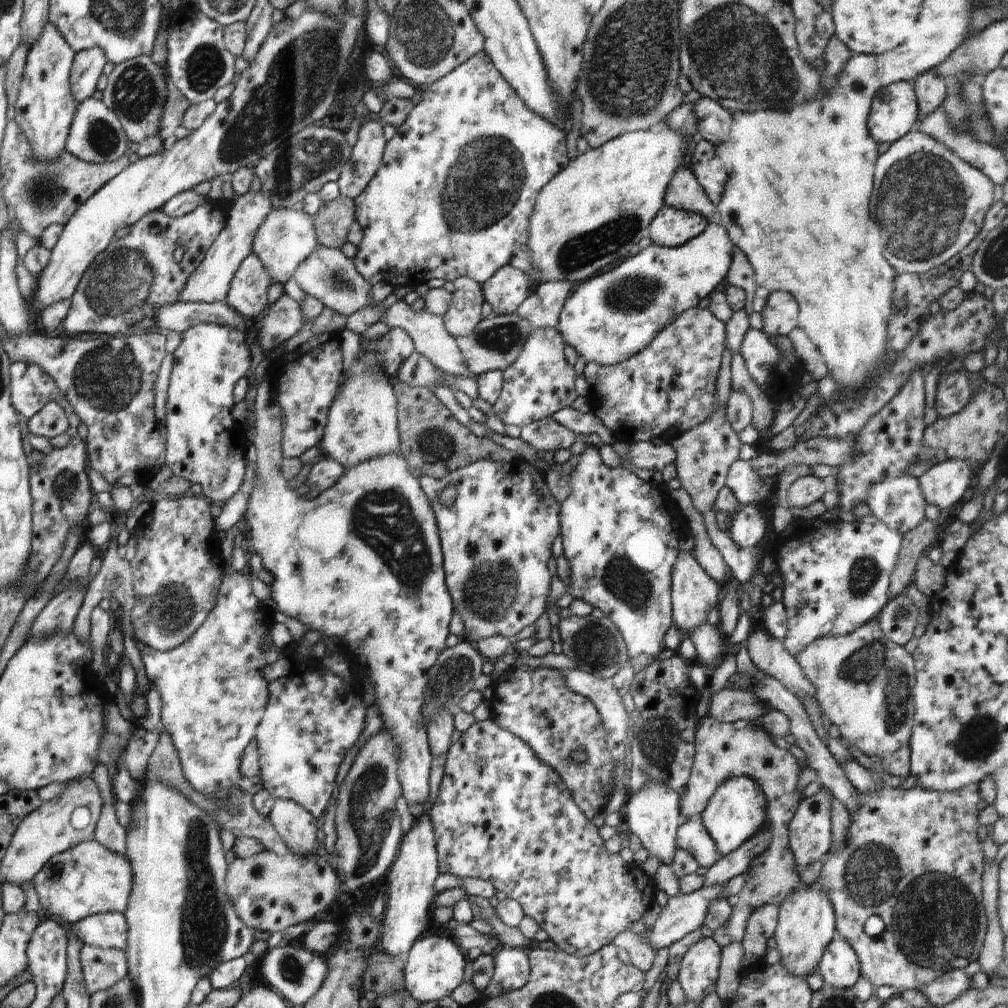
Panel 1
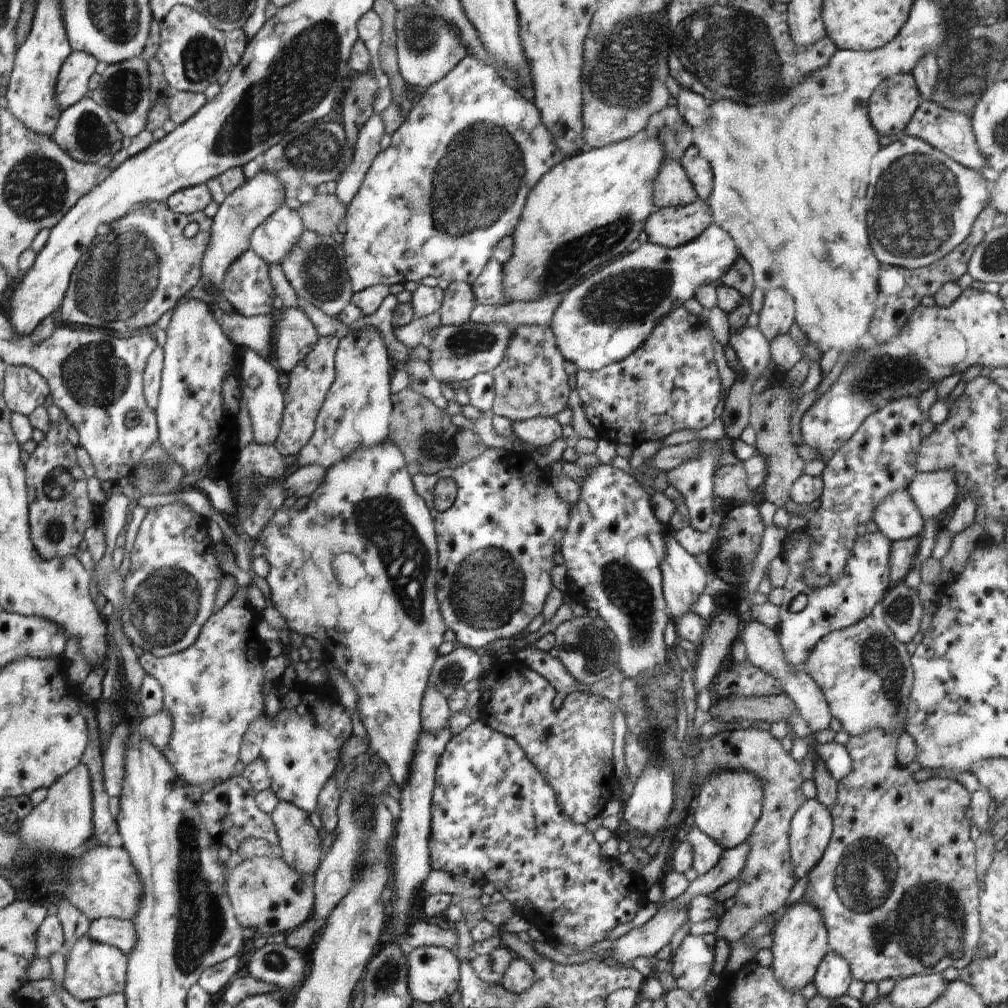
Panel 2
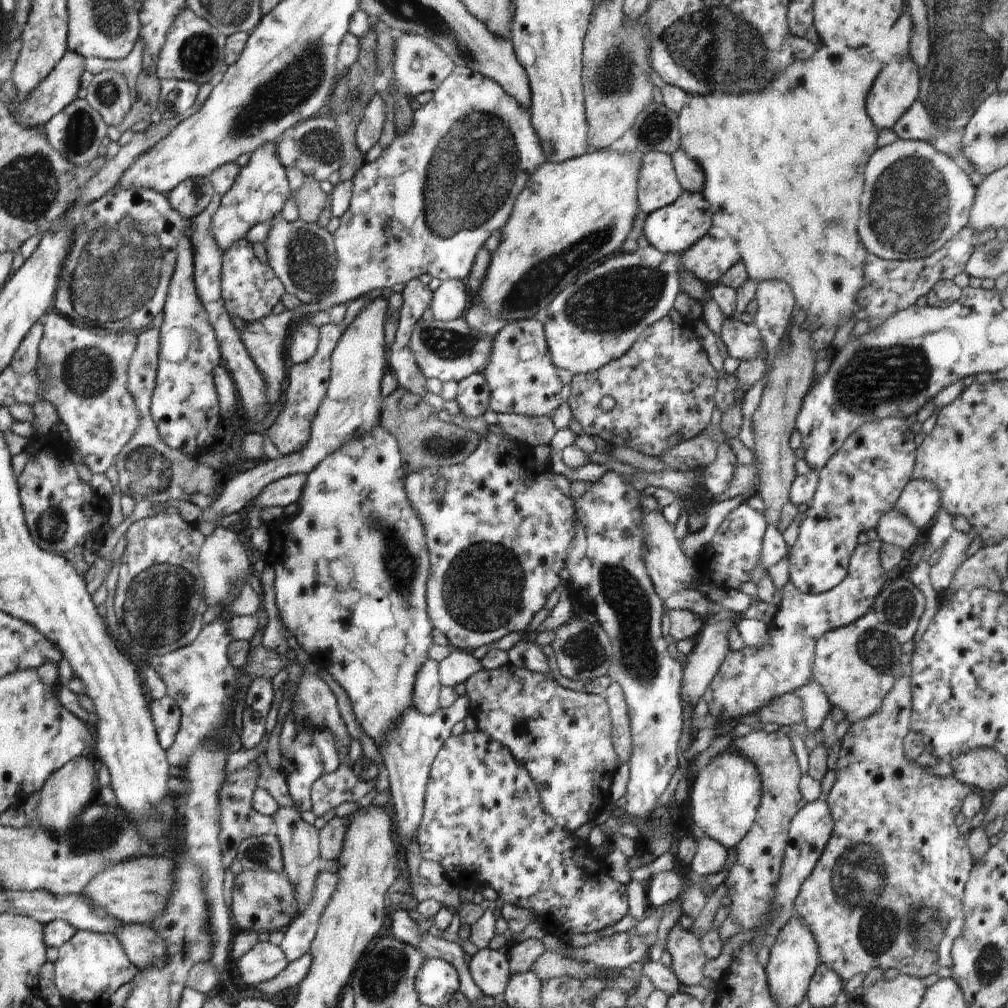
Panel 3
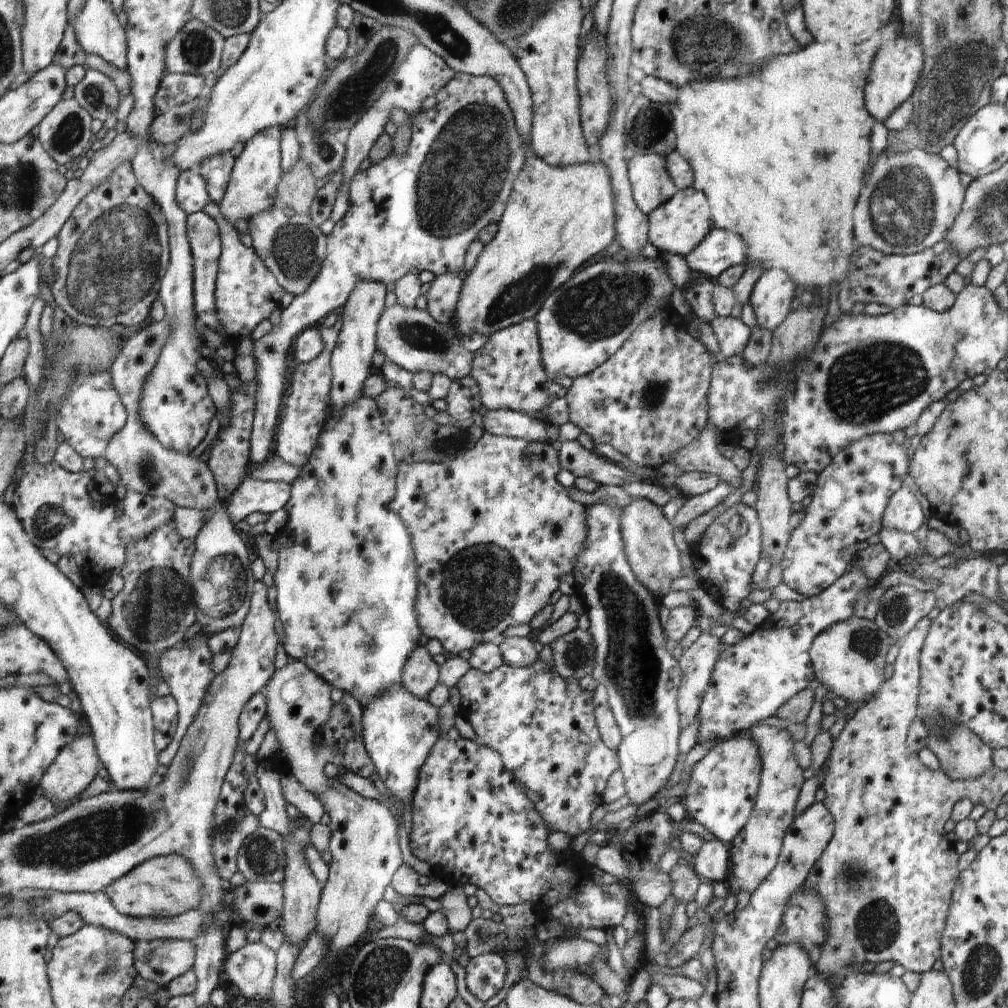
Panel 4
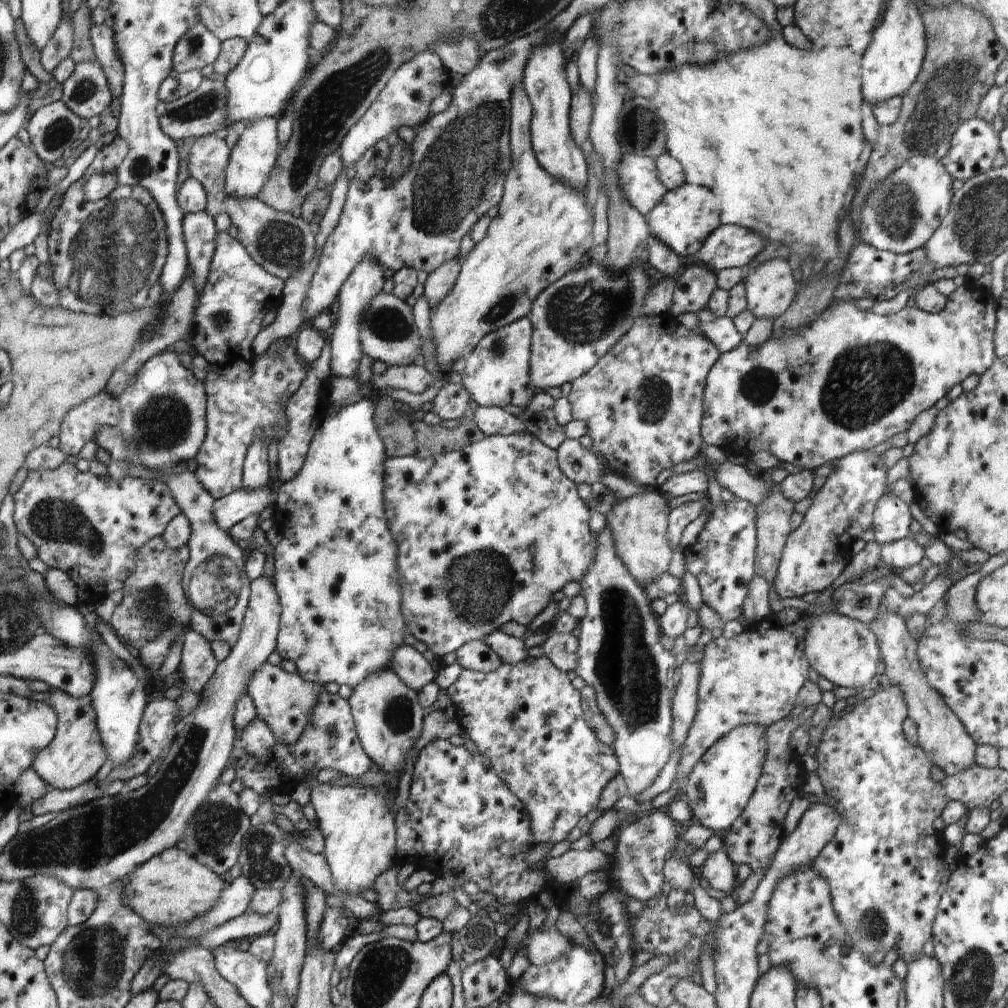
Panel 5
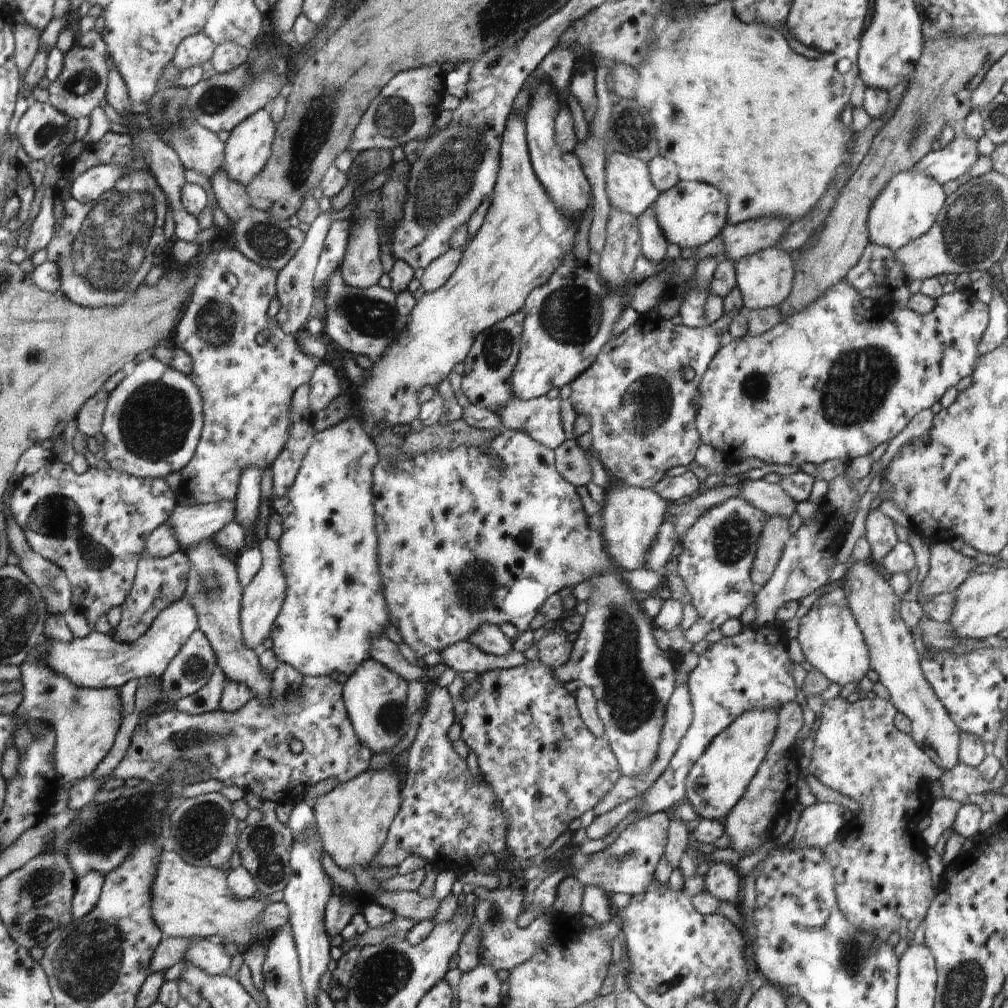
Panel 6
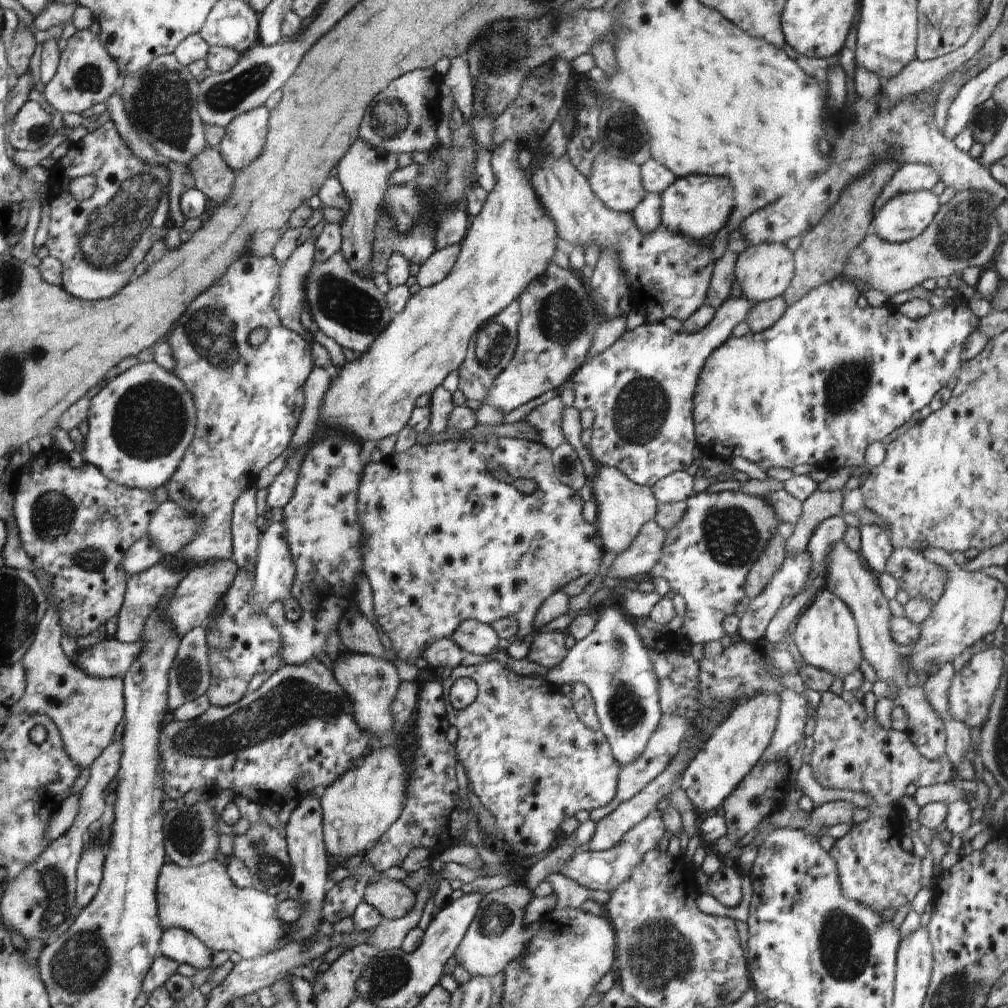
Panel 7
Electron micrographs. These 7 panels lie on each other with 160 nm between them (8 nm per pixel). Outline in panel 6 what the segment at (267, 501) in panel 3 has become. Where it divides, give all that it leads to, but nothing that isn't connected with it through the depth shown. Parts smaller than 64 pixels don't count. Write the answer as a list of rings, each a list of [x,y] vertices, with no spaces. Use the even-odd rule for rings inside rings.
[[[226,499],[217,503],[178,502],[167,522],[178,544],[186,550],[212,538],[225,524],[234,521],[234,515],[235,502]]]

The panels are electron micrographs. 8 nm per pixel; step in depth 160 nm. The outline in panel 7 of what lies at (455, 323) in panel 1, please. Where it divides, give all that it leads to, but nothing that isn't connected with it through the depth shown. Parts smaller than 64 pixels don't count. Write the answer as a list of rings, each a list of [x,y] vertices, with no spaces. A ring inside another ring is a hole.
[[[450,245],[441,249],[436,249],[424,264],[420,265],[416,282],[418,286],[429,287],[440,282],[448,276],[457,261],[461,245]]]

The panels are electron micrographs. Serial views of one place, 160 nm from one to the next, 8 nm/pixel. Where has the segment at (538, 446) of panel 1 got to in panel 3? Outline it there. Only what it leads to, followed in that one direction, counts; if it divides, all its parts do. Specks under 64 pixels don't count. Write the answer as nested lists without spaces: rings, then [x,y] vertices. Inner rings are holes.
[[[497,413],[498,428],[520,443],[536,447],[550,445],[557,431],[550,416],[529,417],[514,413]]]

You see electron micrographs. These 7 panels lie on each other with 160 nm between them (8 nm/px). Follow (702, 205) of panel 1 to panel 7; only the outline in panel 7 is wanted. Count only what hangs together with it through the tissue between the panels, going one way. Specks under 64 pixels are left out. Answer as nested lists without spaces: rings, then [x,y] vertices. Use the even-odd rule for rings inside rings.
[[[604,151],[596,155],[586,178],[602,204],[616,212],[631,213],[647,193],[637,164],[614,158]]]

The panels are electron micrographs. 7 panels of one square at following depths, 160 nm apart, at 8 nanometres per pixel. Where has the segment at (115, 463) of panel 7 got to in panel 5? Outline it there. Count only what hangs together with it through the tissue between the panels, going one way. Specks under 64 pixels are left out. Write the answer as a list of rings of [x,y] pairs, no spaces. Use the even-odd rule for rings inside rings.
[[[164,351],[146,359],[133,376],[130,387],[116,398],[122,414],[117,427],[129,443],[132,458],[158,471],[165,463],[186,464],[198,454],[206,436],[204,383],[186,370],[176,352]]]

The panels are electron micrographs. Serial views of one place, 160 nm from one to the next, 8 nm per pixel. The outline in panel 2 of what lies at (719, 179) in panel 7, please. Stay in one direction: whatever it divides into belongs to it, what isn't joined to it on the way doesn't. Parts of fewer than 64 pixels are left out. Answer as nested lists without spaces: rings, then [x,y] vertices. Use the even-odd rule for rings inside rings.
[[[700,199],[683,207],[655,209],[644,223],[647,242],[669,249],[685,245],[713,223],[712,213],[710,205]]]

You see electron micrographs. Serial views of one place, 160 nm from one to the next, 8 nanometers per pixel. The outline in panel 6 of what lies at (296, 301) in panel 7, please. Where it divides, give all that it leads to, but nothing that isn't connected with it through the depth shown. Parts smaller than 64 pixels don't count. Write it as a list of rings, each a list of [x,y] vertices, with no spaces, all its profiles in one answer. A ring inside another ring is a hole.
[[[320,213],[310,224],[308,232],[305,233],[303,246],[296,251],[296,254],[283,269],[278,272],[278,282],[275,284],[280,310],[275,316],[280,328],[287,334],[296,336],[299,331],[305,330],[310,308],[314,304],[314,296],[317,293],[313,288],[313,278],[317,267],[319,256],[324,250],[324,243],[332,220],[330,213]]]

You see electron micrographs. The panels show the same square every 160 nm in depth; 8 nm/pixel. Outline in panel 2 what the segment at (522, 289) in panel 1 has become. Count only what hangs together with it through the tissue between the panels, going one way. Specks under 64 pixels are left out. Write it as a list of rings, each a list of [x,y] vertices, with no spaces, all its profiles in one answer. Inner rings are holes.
[[[493,256],[484,265],[471,287],[476,304],[500,306],[510,302],[506,300],[503,291],[503,266]]]

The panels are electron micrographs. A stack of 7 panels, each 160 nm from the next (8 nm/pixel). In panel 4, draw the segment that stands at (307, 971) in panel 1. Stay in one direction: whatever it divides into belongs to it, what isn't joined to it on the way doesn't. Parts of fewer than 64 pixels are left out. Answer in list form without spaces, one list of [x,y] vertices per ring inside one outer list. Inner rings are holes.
[[[246,943],[235,952],[228,953],[223,964],[226,978],[240,990],[241,995],[249,1002],[269,1000],[272,992],[273,980],[277,971],[277,953],[262,943]]]

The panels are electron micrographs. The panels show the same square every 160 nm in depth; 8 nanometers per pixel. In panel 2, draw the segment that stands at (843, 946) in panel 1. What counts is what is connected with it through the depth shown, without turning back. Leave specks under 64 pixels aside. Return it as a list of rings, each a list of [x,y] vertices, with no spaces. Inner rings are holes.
[[[828,951],[818,965],[812,984],[816,987],[818,995],[833,999],[846,995],[852,980],[847,960],[839,954]]]

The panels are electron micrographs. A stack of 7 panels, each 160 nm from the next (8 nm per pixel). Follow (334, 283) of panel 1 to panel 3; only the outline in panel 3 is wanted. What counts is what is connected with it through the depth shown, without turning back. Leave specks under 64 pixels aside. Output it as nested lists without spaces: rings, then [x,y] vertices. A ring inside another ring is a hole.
[[[280,214],[270,220],[270,230],[265,240],[268,264],[272,265],[275,275],[284,283],[284,288],[294,294],[303,304],[314,302],[334,283],[338,253],[335,237],[324,226],[307,223],[299,218],[286,221]]]

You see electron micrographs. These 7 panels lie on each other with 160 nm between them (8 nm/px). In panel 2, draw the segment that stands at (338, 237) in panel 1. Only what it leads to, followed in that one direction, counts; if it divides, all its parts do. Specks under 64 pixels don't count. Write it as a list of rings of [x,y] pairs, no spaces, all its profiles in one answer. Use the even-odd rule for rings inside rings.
[[[318,192],[308,204],[303,204],[298,210],[306,229],[320,235],[331,235],[337,230],[338,222],[347,214],[344,206],[336,195],[323,195]]]

